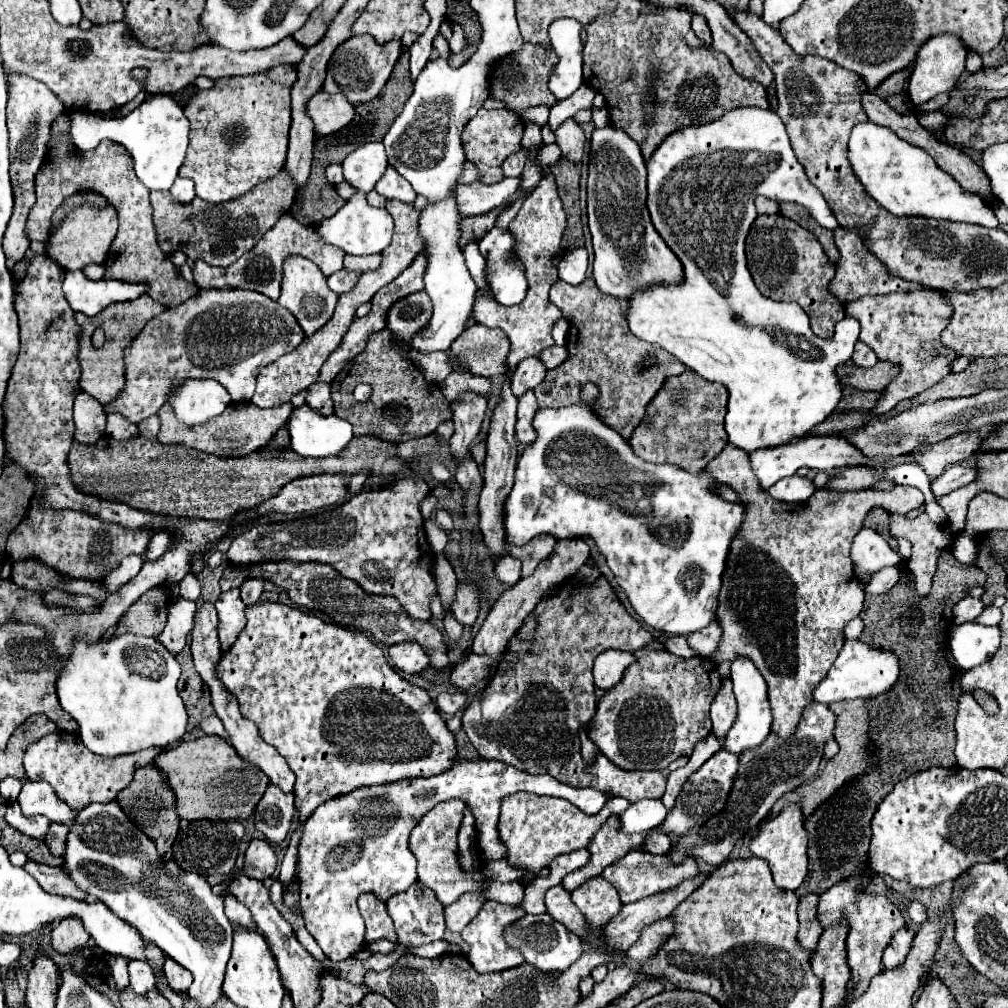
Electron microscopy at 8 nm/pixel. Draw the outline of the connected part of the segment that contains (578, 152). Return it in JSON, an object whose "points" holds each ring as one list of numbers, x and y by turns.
{"points":[[566,119,556,131,556,143,562,149,562,157,578,163,582,159,584,153,584,131,580,129,580,125,574,119]]}

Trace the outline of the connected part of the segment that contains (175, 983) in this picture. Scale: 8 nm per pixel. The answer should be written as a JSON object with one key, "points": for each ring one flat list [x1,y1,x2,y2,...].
{"points":[[166,957,166,961,164,961,164,977,166,977,166,983,176,993,188,991,190,983,192,983,192,973,188,969,184,969,182,965,178,965,176,961,172,961,170,957]]}

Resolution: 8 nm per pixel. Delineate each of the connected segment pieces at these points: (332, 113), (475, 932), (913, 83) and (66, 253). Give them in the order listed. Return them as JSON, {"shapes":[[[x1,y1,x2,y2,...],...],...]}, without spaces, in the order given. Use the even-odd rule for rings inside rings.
{"shapes":[[[318,91,308,101,308,115,314,121,318,135,332,135,354,119,354,105,348,103,344,93,330,95,326,91]],[[484,901,480,913,462,931,462,939,470,945,470,949,464,955,478,973,504,971,504,969,510,969,510,967,516,967,516,965,524,963,524,955,518,949,508,947,508,943,504,941,504,929,508,925,520,921,524,915,526,915,526,911,522,907,504,905,504,903,498,903,498,901]],[[940,33,936,37,930,37,922,45,920,57,918,57,918,65,914,67,912,77,910,77,910,85,908,85,908,97,910,97,910,101,914,105,920,105,924,101,930,101,938,93,950,93,954,89,954,85,958,83,958,77,964,71,966,53,968,53,968,47,954,33]],[[110,201,104,207,94,207,92,203,84,203,70,211,58,229,54,229,46,241,46,253,54,257,64,269,82,269,90,263,104,263,108,249,116,237,118,219,116,209]]]}

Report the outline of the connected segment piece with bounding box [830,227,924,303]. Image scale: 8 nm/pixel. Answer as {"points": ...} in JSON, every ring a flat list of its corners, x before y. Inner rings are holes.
{"points":[[838,227,834,231,834,241,836,241,838,249,840,249,840,261,836,265,836,277,832,279,830,289,842,301,850,303,850,301,856,301,856,299,860,299,864,295,886,295,886,293,896,293,896,291,924,289,922,285,890,277,888,271,884,269,884,265,872,253,866,253,866,249,860,243,860,237,856,237,856,233,852,233,852,231,844,229,844,227]]}

